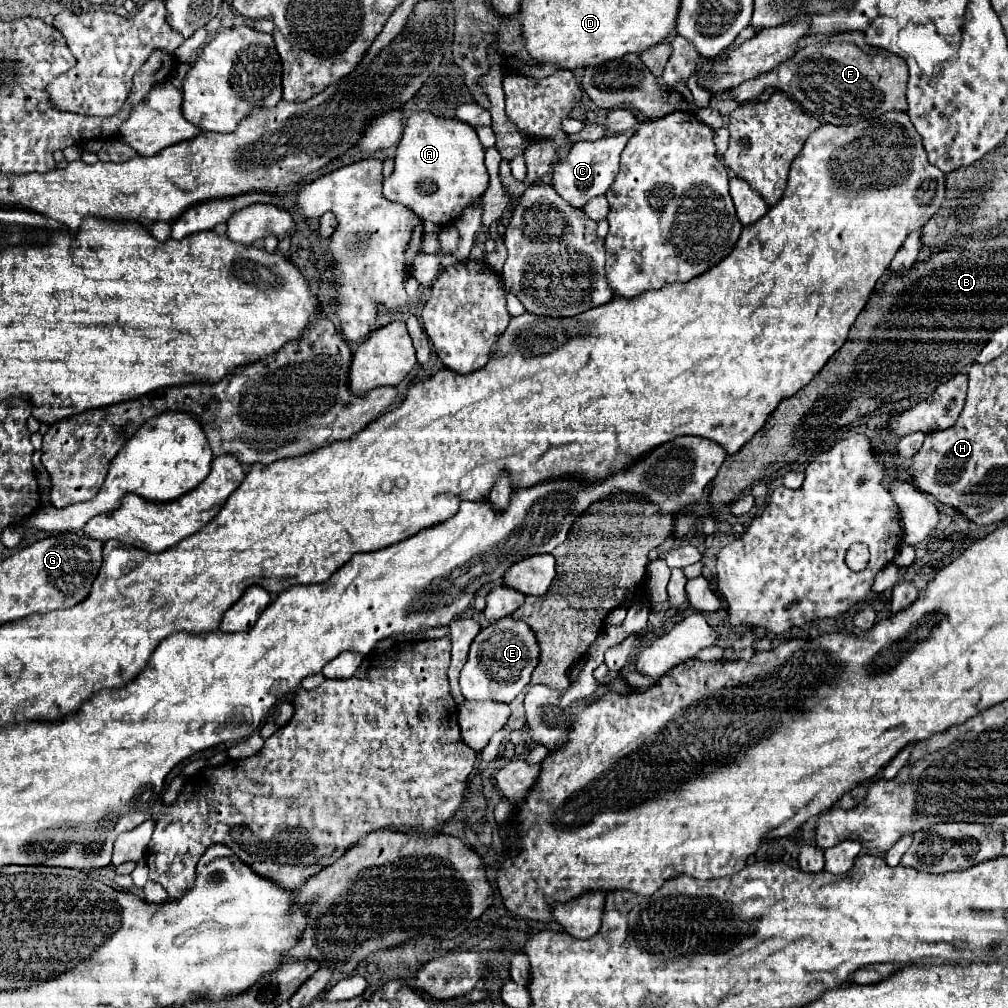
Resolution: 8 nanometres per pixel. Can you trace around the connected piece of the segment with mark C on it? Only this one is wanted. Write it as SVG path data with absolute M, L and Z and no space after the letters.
M607 135L599 141L579 141L573 145L571 153L557 161L553 167L553 187L555 191L573 207L585 207L585 203L597 195L605 195L607 187L615 181L619 171L619 155L627 143L627 135Z

